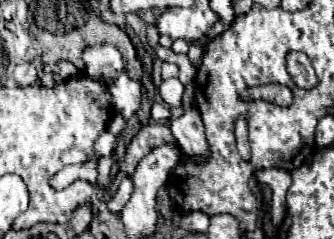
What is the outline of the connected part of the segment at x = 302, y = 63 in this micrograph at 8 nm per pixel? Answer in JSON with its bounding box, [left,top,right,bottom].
[286,51,318,89]

